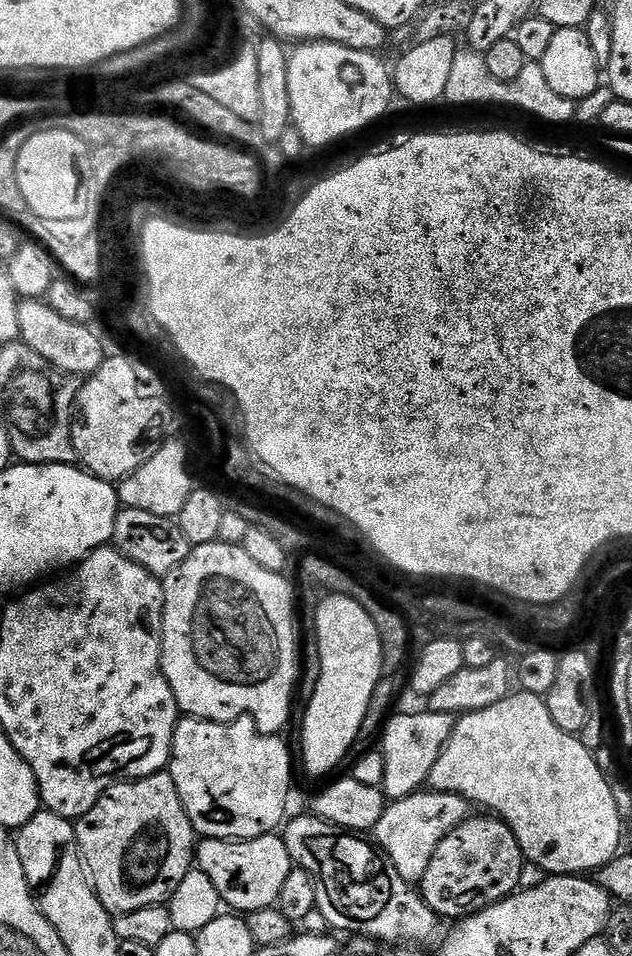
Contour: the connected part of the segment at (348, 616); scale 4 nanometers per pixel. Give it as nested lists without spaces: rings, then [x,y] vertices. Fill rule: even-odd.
[[[328,594],[323,597],[325,600],[321,602],[320,605],[316,608],[316,652],[320,655],[320,677],[316,680],[316,689],[312,692],[312,697],[308,700],[308,709],[304,712],[304,729],[298,733],[298,739],[300,742],[300,750],[298,753],[299,759],[304,759],[304,768],[309,772],[312,776],[328,776],[331,777],[336,767],[339,766],[340,763],[343,762],[344,759],[349,759],[350,753],[352,751],[352,747],[360,740],[360,731],[362,730],[362,718],[366,718],[366,710],[370,706],[370,698],[374,694],[374,686],[378,686],[378,682],[380,681],[380,675],[384,672],[384,651],[382,650],[382,642],[380,641],[380,635],[378,634],[378,630],[376,629],[376,624],[370,618],[370,614],[366,614],[366,610],[362,606],[358,606],[358,602],[354,602],[354,598],[350,598],[349,596],[337,596],[335,594]]]

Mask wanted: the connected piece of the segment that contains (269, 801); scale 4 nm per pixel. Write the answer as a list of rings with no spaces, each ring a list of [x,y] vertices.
[[[239,716],[237,720],[227,722],[177,719],[172,735],[170,771],[178,798],[182,798],[182,806],[196,833],[209,840],[253,840],[275,833],[285,823],[294,756],[288,751],[287,743],[280,739],[279,735],[265,736],[259,732],[251,716]]]

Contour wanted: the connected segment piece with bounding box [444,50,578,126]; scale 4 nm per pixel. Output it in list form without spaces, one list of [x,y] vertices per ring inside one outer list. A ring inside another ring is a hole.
[[[471,50],[457,51],[454,66],[450,69],[450,82],[446,82],[444,100],[452,104],[505,104],[508,108],[521,108],[540,120],[545,120],[548,126],[556,123],[568,123],[570,115],[578,111],[577,101],[562,98],[562,94],[554,94],[550,90],[550,82],[546,82],[546,74],[542,74],[542,66],[538,62],[525,63],[522,74],[508,84],[495,80],[486,70],[483,55]]]

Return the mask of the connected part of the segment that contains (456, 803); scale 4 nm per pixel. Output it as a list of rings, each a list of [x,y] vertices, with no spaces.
[[[421,790],[412,796],[391,801],[376,823],[375,843],[394,866],[396,875],[408,884],[419,885],[426,874],[426,866],[430,866],[430,858],[434,858],[434,850],[438,850],[438,842],[442,842],[442,838],[446,838],[446,834],[463,820],[469,819],[468,808],[469,801],[463,796],[435,790]]]

